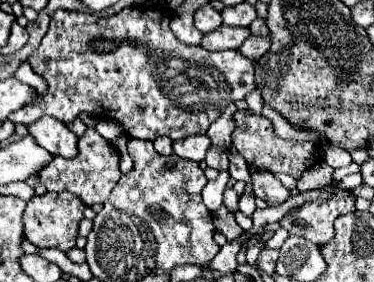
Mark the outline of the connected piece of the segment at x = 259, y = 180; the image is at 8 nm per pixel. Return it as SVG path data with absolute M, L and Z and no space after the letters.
M250 166L250 172L252 172L254 194L258 198L262 198L264 202L268 202L268 206L280 206L282 200L288 200L290 198L290 190L286 190L274 178L274 174L270 174L266 170L256 170L254 166Z

